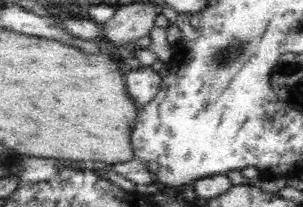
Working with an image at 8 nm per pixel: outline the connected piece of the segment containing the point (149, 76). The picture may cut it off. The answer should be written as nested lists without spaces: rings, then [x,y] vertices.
[[[142,67],[138,71],[126,73],[126,89],[130,97],[138,103],[138,107],[148,105],[158,95],[160,85],[162,79],[156,71],[152,71],[152,67]]]

